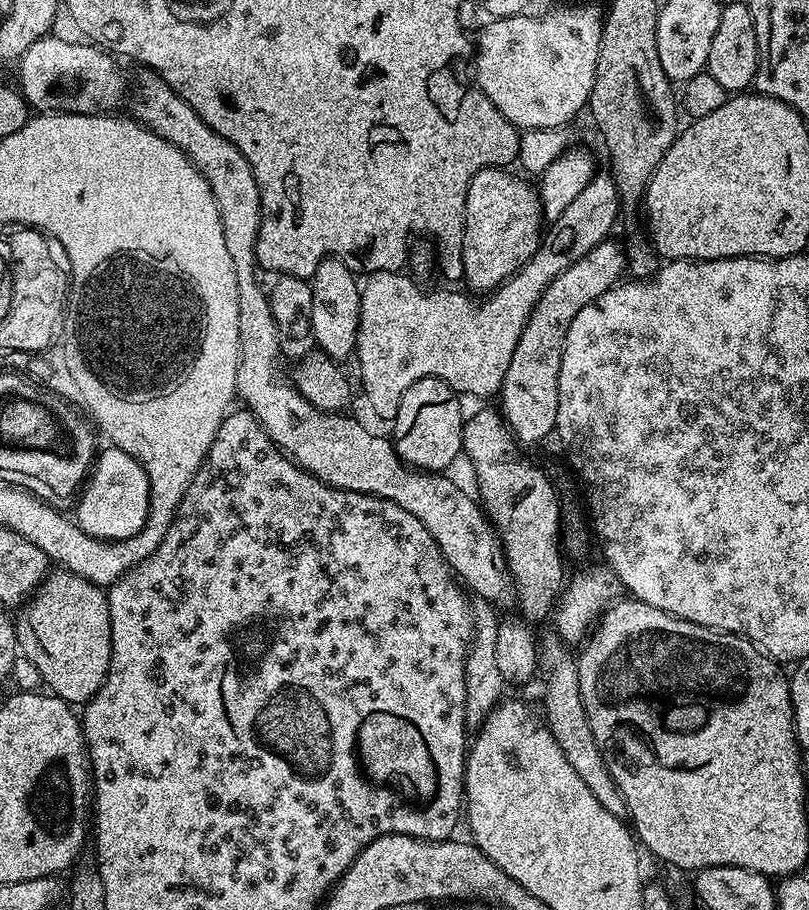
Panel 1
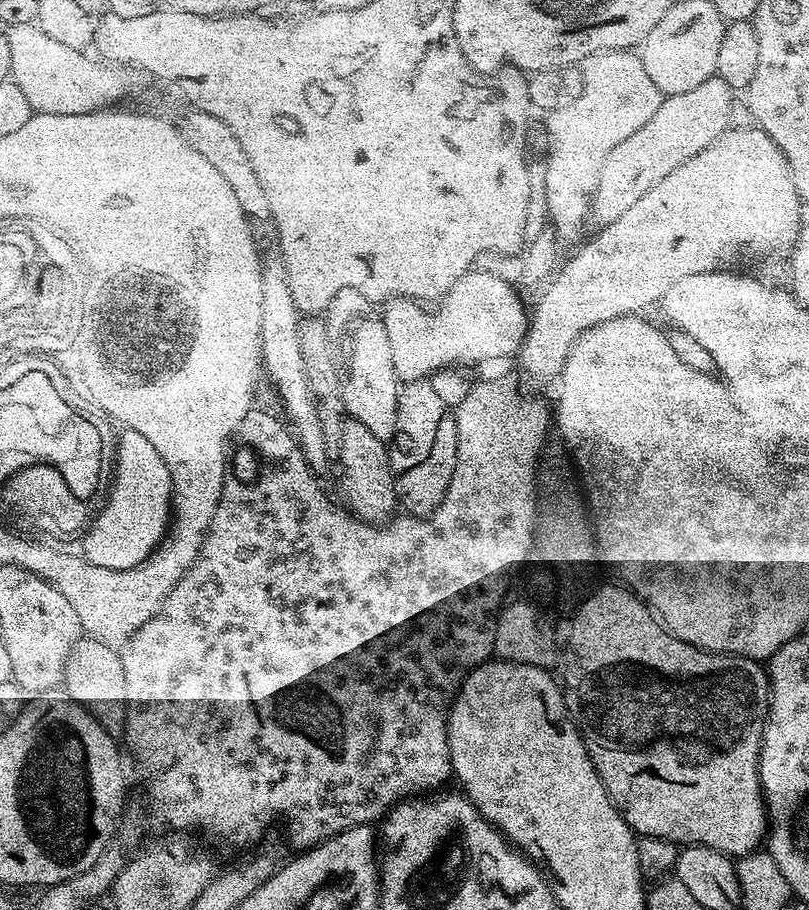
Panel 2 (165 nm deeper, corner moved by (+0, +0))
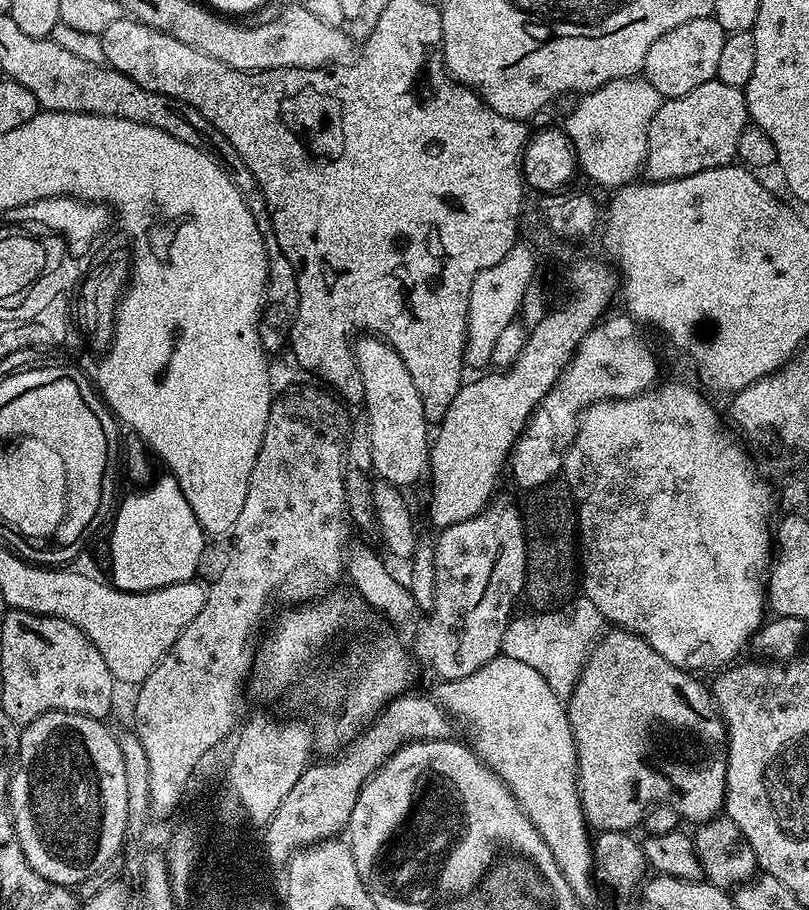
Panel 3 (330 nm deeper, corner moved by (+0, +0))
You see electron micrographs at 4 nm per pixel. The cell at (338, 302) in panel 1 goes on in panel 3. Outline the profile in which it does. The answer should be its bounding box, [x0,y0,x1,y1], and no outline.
[354,335,430,484]

